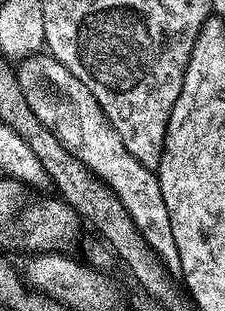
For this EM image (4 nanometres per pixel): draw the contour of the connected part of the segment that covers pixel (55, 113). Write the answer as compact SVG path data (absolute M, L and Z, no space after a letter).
M47 53L28 56L19 66L16 74L22 93L29 102L30 109L60 139L65 147L82 165L86 165L122 201L126 213L134 221L140 236L152 252L160 258L164 268L170 273L179 272L178 245L174 245L174 233L170 229L170 213L166 213L166 201L162 201L162 189L155 170L142 165L122 145L122 137L106 117L102 105L94 101L94 93Z

